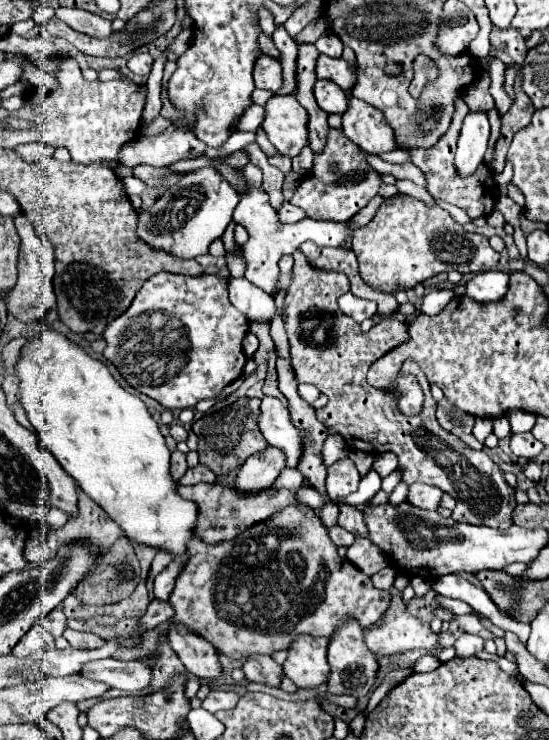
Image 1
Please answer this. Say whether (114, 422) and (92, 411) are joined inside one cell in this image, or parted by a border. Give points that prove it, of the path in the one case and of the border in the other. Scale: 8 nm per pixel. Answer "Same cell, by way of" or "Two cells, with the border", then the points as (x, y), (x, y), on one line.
Same cell, by way of (103, 422)

